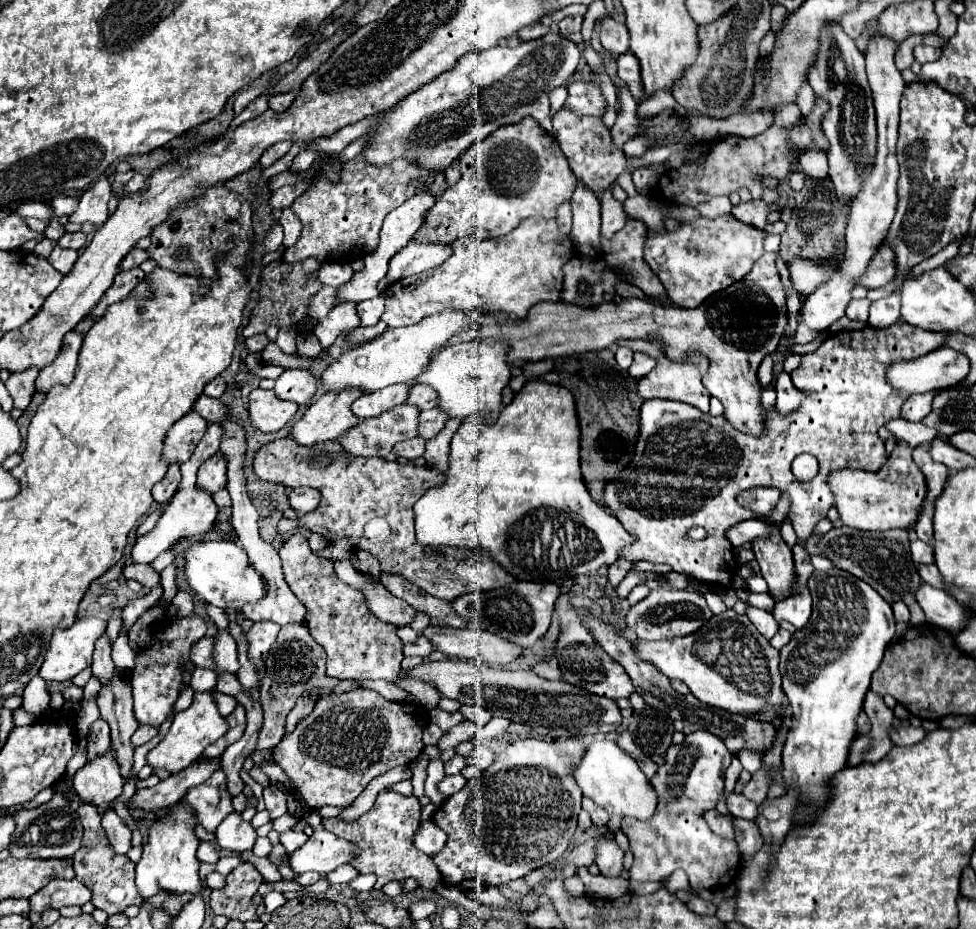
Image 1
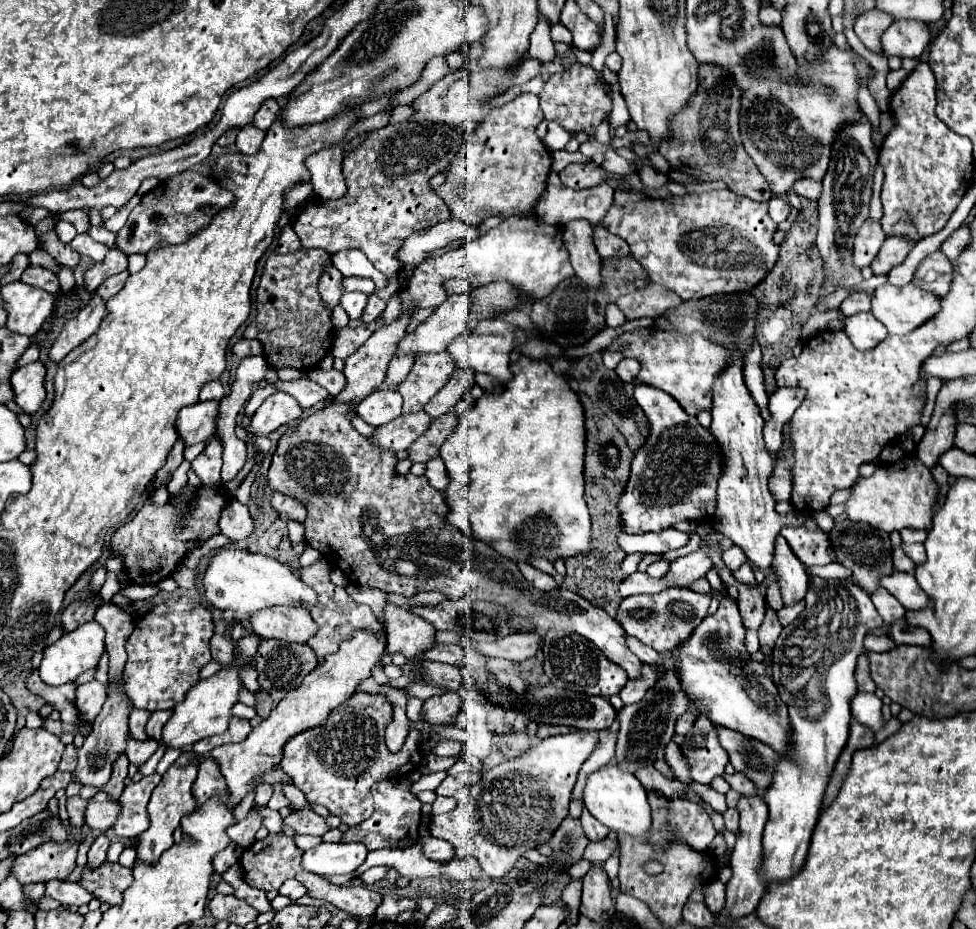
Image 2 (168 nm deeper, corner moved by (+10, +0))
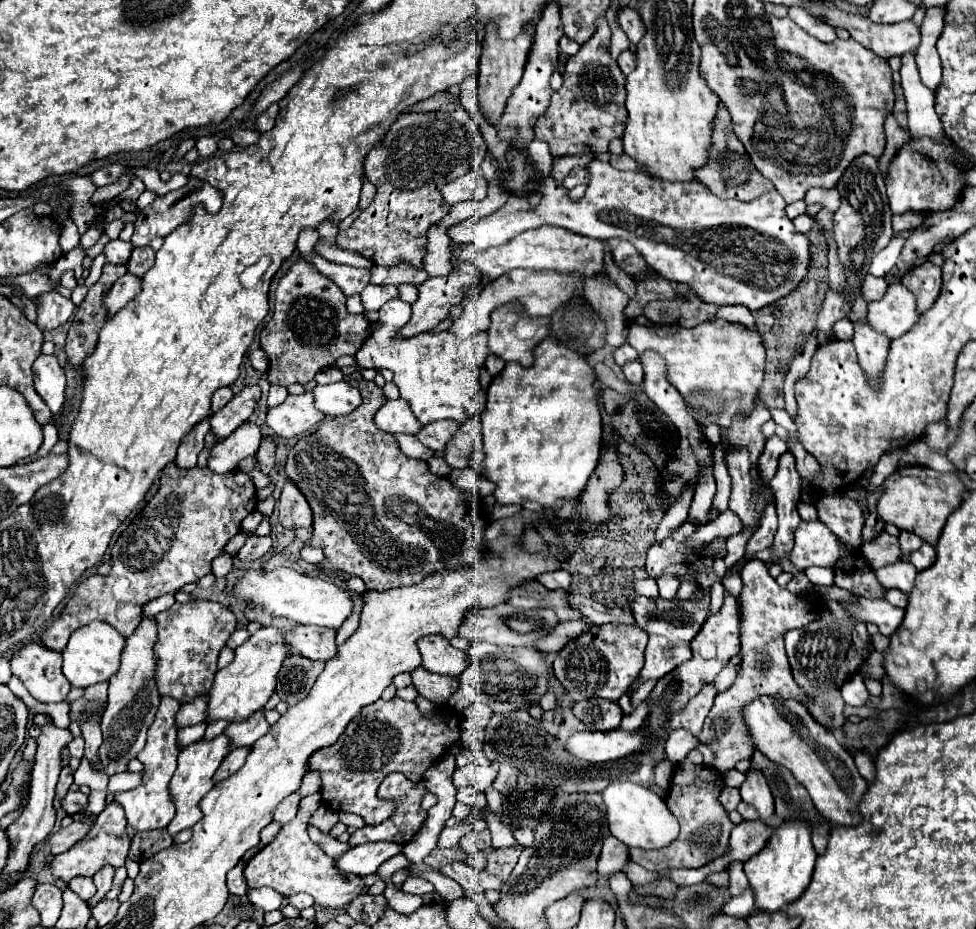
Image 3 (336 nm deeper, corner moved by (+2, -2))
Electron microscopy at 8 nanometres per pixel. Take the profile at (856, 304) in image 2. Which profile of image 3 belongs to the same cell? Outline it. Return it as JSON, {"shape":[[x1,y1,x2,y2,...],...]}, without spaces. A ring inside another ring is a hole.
{"shape":[[867,274,865,282,863,282,863,296,867,302,873,302,873,300,881,300,881,296,887,292,887,282,885,278,877,278,877,276,871,276]]}

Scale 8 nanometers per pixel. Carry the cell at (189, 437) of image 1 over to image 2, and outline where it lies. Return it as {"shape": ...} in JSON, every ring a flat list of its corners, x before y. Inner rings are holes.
{"shape":[[217,400,185,406,177,416,177,424,175,424,177,434,185,446,205,442,213,436,215,420,217,420]]}

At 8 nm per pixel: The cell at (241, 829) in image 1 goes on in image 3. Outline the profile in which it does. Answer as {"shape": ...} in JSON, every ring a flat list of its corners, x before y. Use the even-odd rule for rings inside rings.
{"shape":[[299,794,287,796,287,798,277,806,277,812,275,812,273,820,275,820,275,822,281,822,281,824,291,822,291,820,295,818,295,814,297,814,297,806,299,806,301,798,303,798,303,796,299,796]]}

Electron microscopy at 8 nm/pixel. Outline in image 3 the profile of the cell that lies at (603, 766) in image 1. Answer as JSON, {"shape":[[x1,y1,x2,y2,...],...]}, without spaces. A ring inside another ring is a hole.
{"shape":[[613,782,603,790,611,834,629,848,665,848,679,834,679,822,655,792,633,782]]}

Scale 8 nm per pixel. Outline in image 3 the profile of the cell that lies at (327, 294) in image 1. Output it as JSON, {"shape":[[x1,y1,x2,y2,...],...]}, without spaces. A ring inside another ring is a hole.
{"shape":[[313,252,313,264,327,276,331,278,345,296,351,294,361,294,361,290,369,284,371,272,365,268,355,268,355,266,341,266,341,264,331,264,327,260,323,260,321,256,317,256]]}

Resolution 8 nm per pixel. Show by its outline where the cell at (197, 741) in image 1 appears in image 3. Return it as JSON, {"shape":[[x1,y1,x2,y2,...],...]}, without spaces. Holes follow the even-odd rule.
{"shape":[[267,626,267,628,257,630,245,644,241,644,235,650,235,660,229,666,221,668,215,676,215,684,211,688,209,710,207,710,209,712,207,722,219,720,219,718,225,718,229,722,239,722,267,704,267,700,275,692,277,674,283,666,283,660,293,654,283,636,285,636,285,630]]}

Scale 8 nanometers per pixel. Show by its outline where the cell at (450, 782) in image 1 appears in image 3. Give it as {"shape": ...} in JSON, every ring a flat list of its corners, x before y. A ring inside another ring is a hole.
{"shape":[[470,763,457,768,452,775,457,790,457,800,467,804,473,812,483,810,487,806,485,791,492,786,496,775,497,771,493,766]]}

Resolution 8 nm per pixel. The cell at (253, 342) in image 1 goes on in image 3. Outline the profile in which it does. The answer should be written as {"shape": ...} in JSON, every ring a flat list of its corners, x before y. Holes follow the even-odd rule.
{"shape":[[257,348,257,350,253,350,253,352,249,354,249,362,251,362,251,366,253,366,257,372,267,372,269,362,267,362,267,356,265,356,265,352,263,352,261,348]]}

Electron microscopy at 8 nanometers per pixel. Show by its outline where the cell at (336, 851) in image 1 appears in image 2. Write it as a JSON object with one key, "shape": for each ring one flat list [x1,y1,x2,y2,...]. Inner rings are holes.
{"shape":[[321,842,315,848,303,852,301,866,307,872,329,876,329,874,349,874,363,864,367,856,365,844,359,842]]}

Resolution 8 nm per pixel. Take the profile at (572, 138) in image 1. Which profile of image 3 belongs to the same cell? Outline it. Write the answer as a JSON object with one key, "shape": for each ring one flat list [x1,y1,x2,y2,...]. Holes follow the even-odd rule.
{"shape":[[577,166,577,168,573,168,573,170,569,172,569,176,563,180,563,186,571,190,571,188,575,188,577,184,587,184,587,182,589,182,587,170,581,168,581,166]]}

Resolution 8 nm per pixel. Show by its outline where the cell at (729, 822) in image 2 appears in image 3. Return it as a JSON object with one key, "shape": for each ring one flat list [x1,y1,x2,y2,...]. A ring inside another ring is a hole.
{"shape":[[761,820,737,824,731,832,731,852,727,856,731,856,731,860,747,862,765,846,773,830,775,830,773,826,763,824]]}

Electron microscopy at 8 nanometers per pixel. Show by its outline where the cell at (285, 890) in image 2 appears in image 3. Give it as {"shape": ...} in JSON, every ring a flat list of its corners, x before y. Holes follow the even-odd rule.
{"shape":[[295,894,295,896,291,896,291,898,289,898,289,904,291,904,291,906,295,906,297,910,305,910,305,908,313,906,313,904,315,904,315,900,313,900,311,896,305,896,305,894]]}

